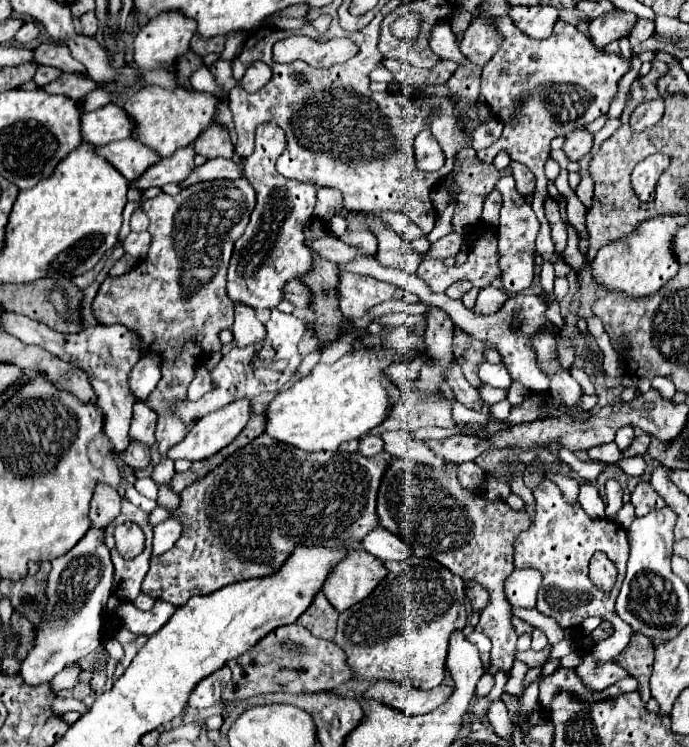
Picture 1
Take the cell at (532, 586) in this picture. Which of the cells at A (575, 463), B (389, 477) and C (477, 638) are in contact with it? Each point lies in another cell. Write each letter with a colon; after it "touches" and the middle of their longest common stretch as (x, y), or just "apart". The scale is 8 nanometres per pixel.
A: apart
B: touches (503, 589)
C: apart

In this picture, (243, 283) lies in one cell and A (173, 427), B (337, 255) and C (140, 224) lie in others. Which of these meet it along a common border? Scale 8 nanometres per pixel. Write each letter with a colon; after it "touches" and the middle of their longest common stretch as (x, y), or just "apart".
A: touches (240, 236)
B: touches (307, 247)
C: apart

